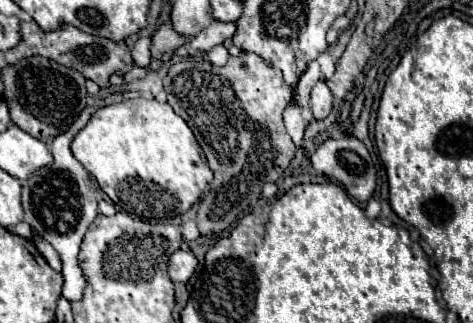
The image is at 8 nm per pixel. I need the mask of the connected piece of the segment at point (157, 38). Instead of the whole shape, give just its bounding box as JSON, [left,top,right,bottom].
[152,24,190,58]

